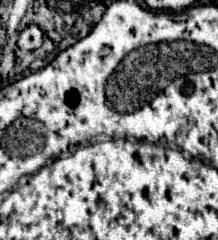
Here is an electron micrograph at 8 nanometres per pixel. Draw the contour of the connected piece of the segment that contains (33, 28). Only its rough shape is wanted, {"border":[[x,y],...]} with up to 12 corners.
{"border":[[35,23],[19,33],[17,45],[35,51],[43,43],[43,29]]}

